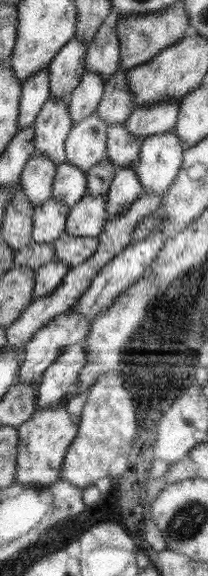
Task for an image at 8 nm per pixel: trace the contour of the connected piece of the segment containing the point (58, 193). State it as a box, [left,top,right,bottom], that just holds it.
[52,162,87,208]

